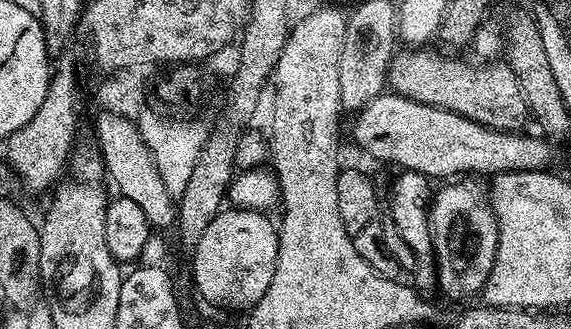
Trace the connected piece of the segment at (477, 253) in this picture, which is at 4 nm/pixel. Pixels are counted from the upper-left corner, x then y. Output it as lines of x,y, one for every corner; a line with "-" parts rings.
458,177
433,192
430,236
434,246
436,287
450,299
477,296
485,287
496,261
498,222
490,207
487,184
474,177

